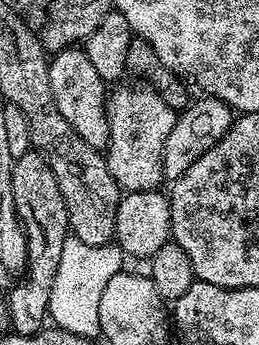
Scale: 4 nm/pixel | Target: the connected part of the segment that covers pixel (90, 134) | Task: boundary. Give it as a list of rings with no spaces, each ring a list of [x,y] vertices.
[[[76,46],[54,53],[49,60],[49,86],[53,86],[53,102],[57,102],[57,110],[65,114],[69,126],[77,130],[77,134],[89,146],[100,150],[106,149],[109,142],[109,118],[107,117],[107,97],[109,88],[97,74],[93,62],[89,62],[86,47]]]

